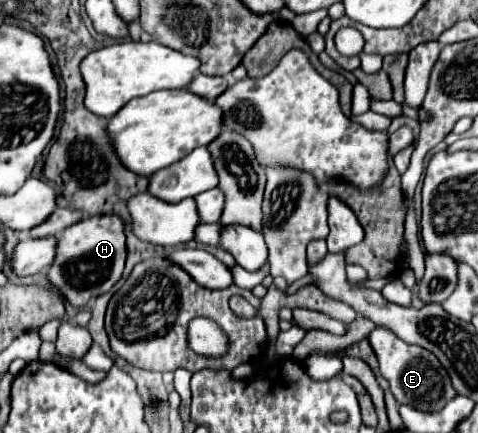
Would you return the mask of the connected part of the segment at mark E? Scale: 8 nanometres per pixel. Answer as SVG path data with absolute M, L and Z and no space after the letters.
M377 327L369 335L369 343L379 359L381 375L389 381L397 403L409 403L419 411L439 411L449 399L453 399L453 395L457 395L447 371L431 351L417 345L407 345L385 327Z

